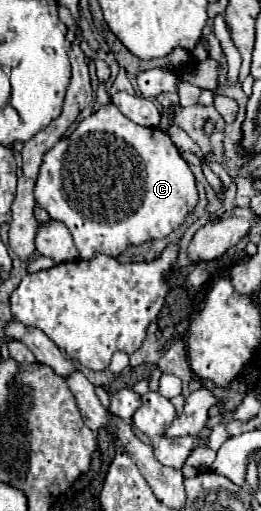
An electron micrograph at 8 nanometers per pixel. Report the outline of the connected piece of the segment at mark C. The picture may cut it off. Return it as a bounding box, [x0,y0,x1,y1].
[34,102,198,258]

